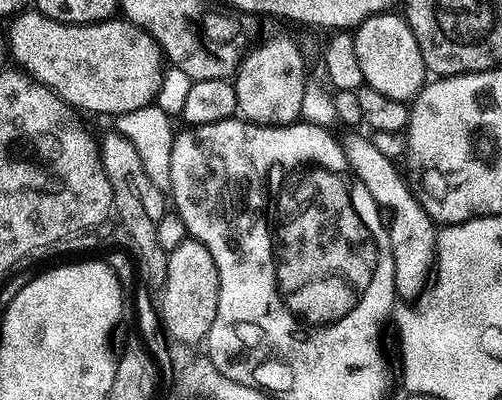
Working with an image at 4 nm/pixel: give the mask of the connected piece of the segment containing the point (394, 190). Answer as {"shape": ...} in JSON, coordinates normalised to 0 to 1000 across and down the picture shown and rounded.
{"shape":[[[709,348],[687,360],[689,395],[697,410],[697,423],[713,440],[717,458],[733,468],[733,488],[751,508],[753,520],[773,535],[773,570],[777,578],[777,615],[785,640],[785,730],[795,745],[825,748],[841,730],[861,683],[861,660],[869,648],[869,558],[845,528],[835,485],[817,475],[813,455],[801,445],[801,433],[787,403],[773,398],[745,363],[743,350]]]}

